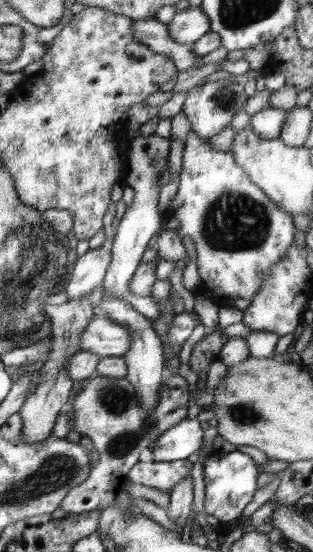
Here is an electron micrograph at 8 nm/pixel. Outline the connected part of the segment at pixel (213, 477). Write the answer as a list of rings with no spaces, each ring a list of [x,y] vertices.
[[[235,450],[231,452],[212,453],[203,465],[205,482],[204,509],[207,514],[219,519],[221,527],[232,526],[237,517],[241,517],[243,509],[251,501],[253,493],[257,491],[257,465],[253,458]]]

